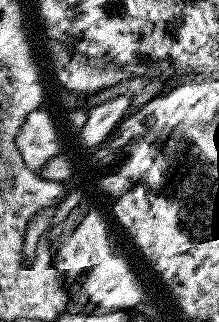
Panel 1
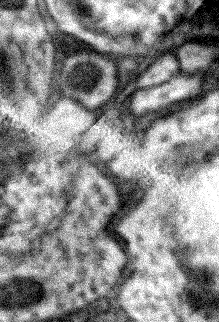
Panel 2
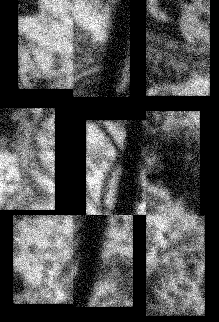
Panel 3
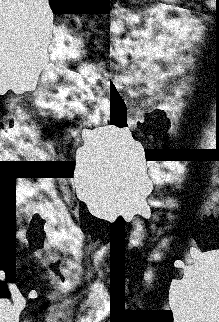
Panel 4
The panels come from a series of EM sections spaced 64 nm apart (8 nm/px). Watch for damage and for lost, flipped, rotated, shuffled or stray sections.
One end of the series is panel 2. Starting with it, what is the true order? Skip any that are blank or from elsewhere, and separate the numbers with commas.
2, 4, 3, 1

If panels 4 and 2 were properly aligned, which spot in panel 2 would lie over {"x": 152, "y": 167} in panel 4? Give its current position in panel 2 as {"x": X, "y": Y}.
{"x": 108, "y": 19}

